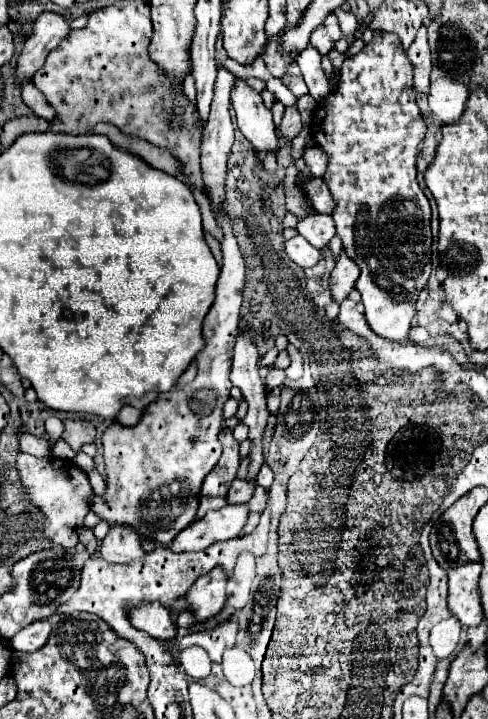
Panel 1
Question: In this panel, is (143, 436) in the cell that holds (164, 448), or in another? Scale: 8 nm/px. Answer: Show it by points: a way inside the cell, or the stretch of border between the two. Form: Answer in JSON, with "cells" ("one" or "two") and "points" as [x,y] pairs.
{"cells":"one","points":[[154,445]]}

